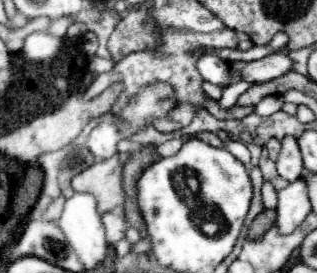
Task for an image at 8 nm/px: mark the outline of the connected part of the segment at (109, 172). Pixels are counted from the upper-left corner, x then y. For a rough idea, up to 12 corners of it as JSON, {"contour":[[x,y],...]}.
{"contour":[[119,154],[95,162],[73,178],[99,212],[125,204]]}

